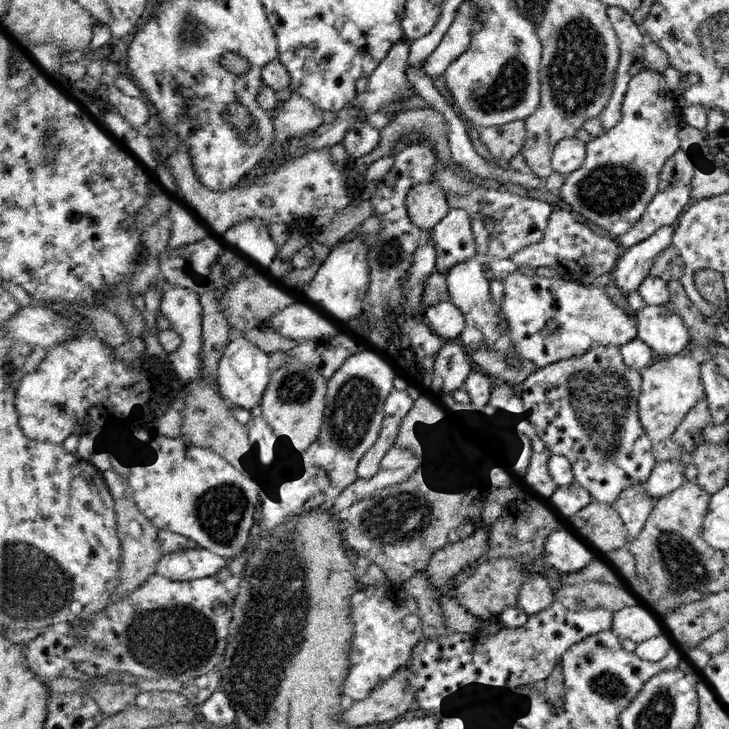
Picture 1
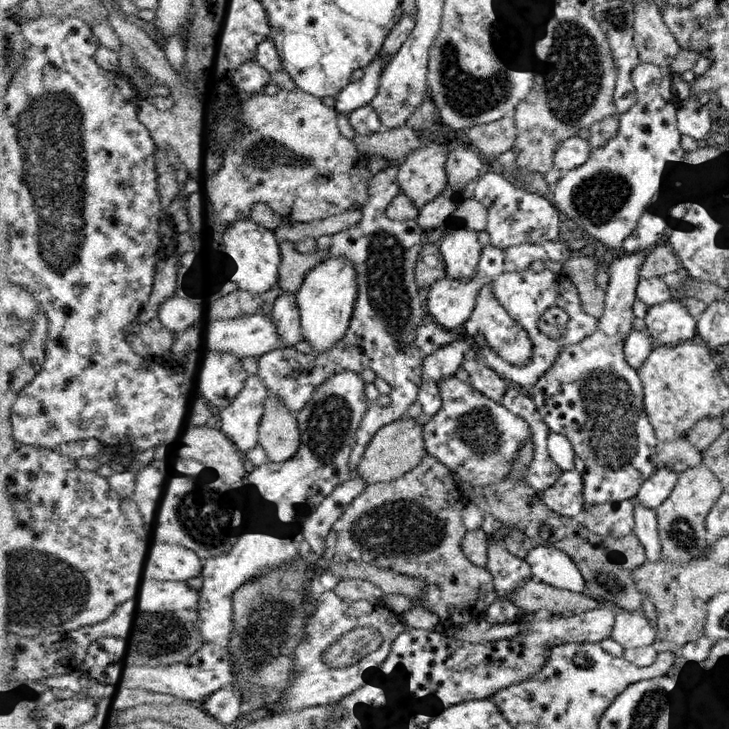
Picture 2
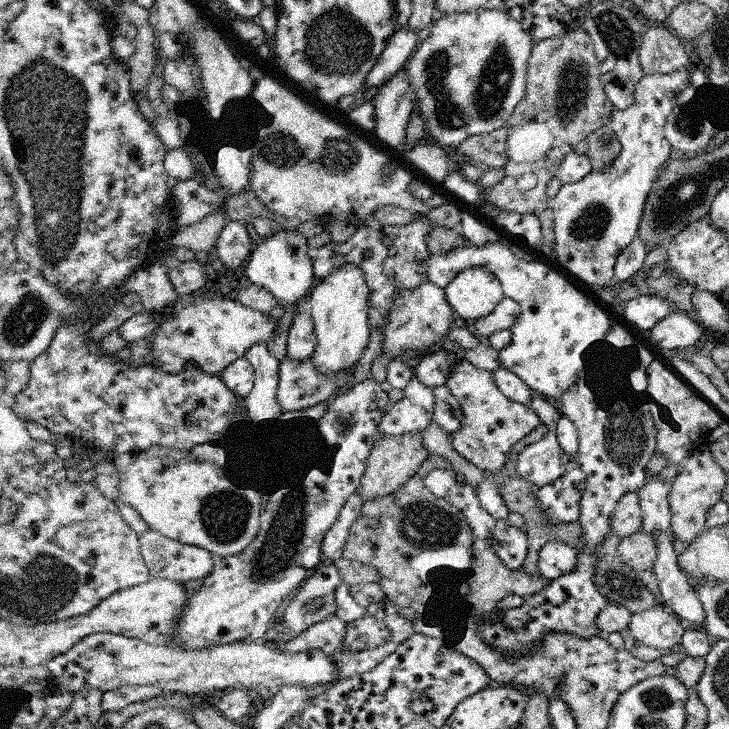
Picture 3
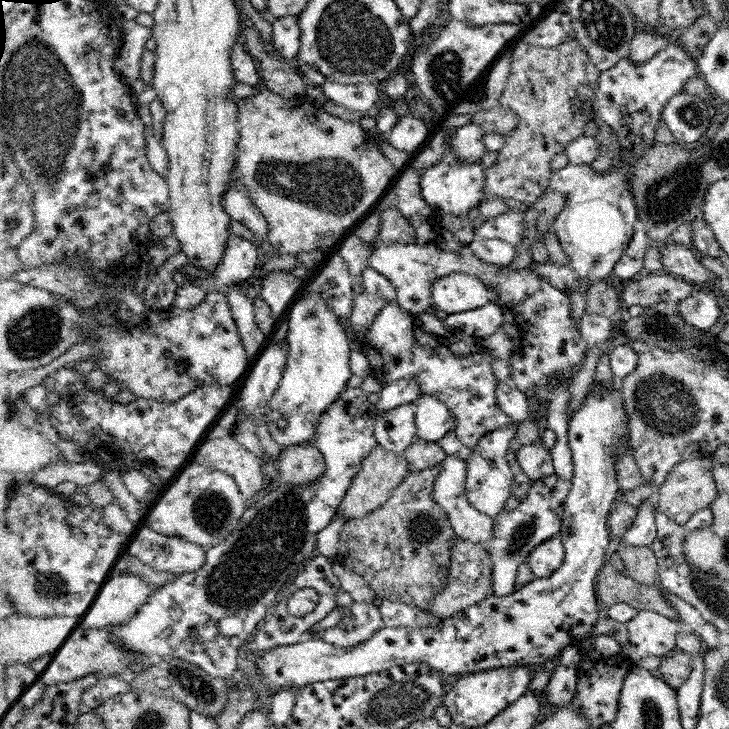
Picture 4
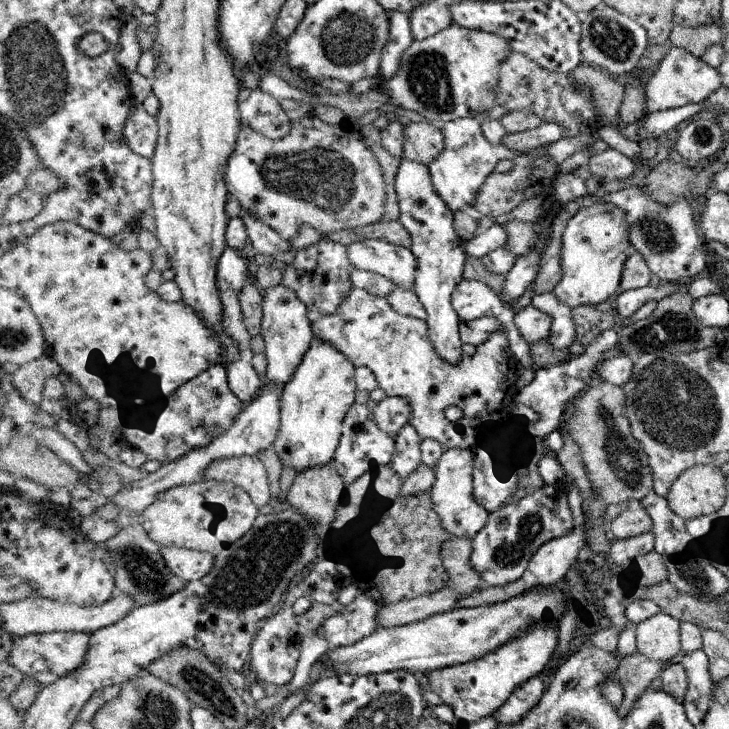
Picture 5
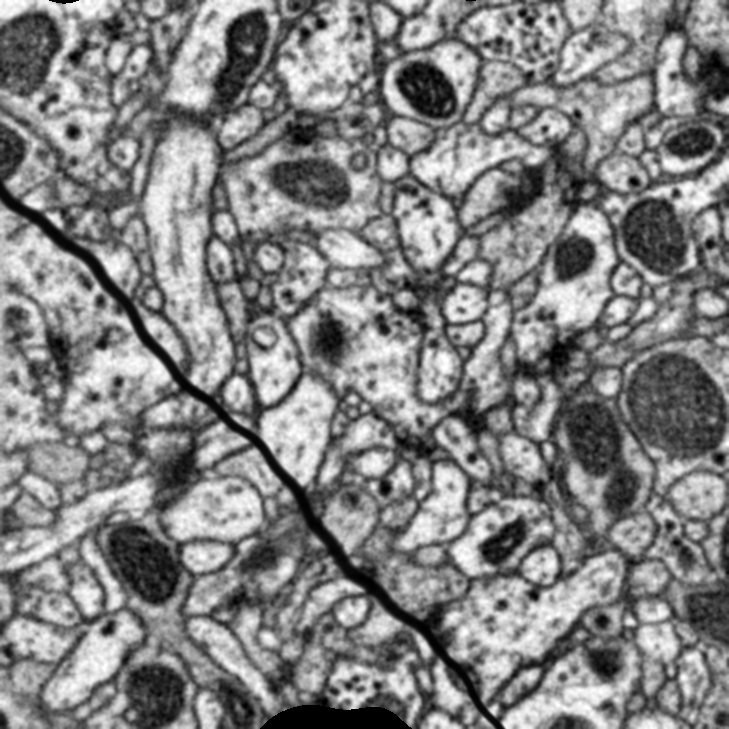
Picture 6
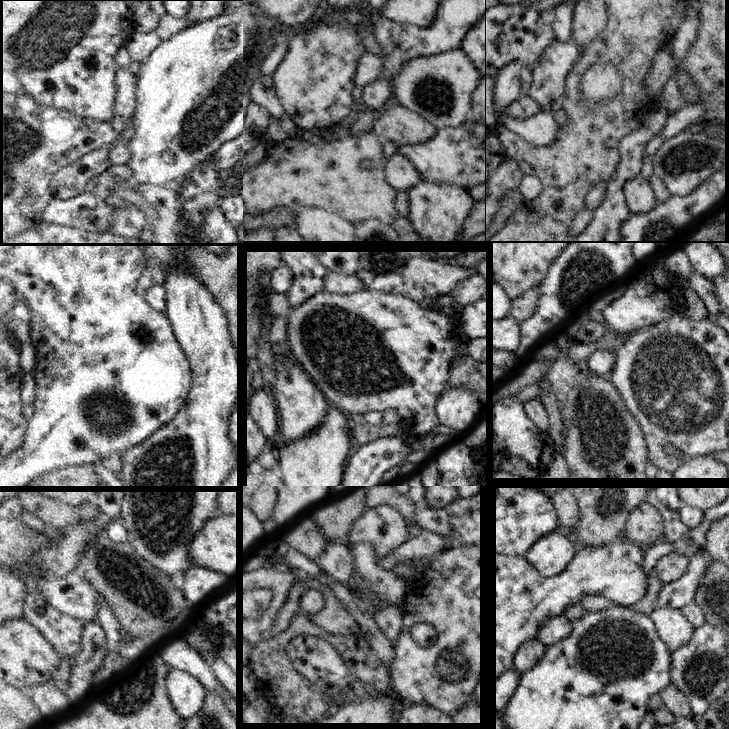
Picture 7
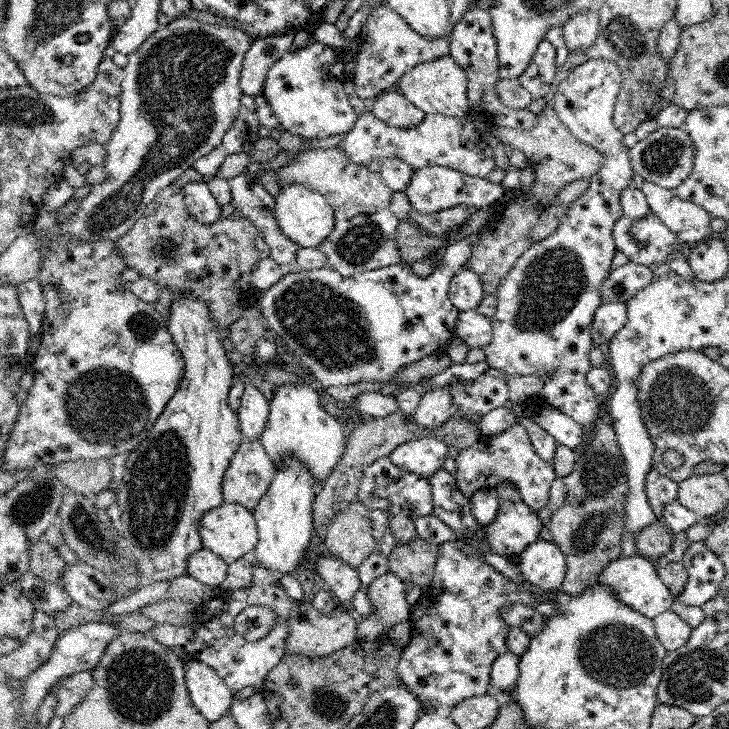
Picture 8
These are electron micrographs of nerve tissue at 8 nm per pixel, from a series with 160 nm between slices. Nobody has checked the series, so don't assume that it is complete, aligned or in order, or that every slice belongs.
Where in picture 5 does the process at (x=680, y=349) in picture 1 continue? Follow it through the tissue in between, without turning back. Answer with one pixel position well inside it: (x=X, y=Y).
(x=713, y=311)

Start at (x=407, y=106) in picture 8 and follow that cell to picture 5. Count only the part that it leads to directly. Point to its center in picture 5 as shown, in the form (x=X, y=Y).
(x=423, y=142)

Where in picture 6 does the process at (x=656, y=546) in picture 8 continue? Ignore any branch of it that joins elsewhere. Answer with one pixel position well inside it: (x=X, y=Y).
(x=633, y=534)

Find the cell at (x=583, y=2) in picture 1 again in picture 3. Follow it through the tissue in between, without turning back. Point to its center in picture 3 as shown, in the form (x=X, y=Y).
(x=564, y=102)

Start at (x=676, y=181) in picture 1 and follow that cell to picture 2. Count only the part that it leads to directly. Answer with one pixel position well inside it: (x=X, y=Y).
(x=653, y=225)

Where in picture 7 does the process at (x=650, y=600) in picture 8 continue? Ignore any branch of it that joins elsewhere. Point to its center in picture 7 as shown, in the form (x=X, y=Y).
(x=474, y=597)

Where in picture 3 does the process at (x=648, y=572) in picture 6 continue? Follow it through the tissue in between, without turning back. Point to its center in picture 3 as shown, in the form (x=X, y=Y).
(x=639, y=552)

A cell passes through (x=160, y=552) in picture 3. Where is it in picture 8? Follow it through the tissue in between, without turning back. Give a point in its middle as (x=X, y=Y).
(x=212, y=569)

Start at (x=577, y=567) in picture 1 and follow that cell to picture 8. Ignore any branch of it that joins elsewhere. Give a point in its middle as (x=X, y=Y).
(x=543, y=565)

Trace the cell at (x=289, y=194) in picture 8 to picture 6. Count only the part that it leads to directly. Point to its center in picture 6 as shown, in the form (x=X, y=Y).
(x=344, y=250)

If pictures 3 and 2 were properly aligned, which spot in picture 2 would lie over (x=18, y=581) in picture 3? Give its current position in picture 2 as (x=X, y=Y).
(x=26, y=585)

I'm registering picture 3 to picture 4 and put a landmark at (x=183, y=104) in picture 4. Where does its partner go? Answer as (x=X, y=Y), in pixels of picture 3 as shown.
(x=190, y=87)

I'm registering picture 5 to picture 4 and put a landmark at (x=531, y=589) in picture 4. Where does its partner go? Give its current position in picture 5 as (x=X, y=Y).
(x=534, y=592)

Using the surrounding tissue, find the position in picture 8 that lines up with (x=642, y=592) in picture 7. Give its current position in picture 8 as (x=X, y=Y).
(x=640, y=600)

